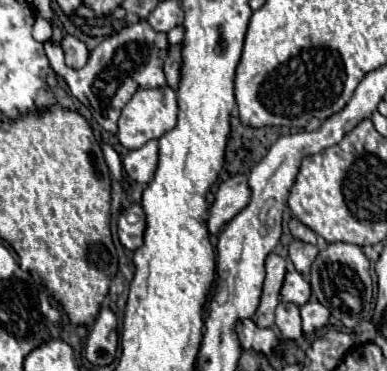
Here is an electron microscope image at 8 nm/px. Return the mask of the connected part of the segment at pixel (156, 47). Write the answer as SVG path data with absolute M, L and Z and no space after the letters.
M138 22L132 26L122 28L114 36L104 38L90 54L90 60L84 68L74 70L64 64L62 48L52 46L50 42L44 42L46 56L50 60L50 66L54 72L68 84L70 92L92 110L94 120L102 130L108 134L118 132L118 118L126 102L134 96L138 88L158 88L166 84L162 64L168 54L168 40L164 32L154 32L148 22Z

